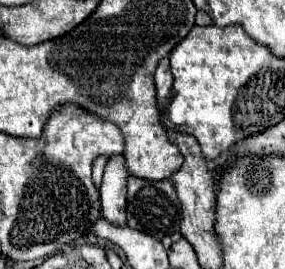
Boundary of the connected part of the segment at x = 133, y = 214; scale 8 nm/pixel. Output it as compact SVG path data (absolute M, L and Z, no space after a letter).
M129 176L129 192L127 192L127 226L133 230L141 230L157 240L165 236L173 236L181 224L181 204L177 214L177 194L169 180L143 180Z

